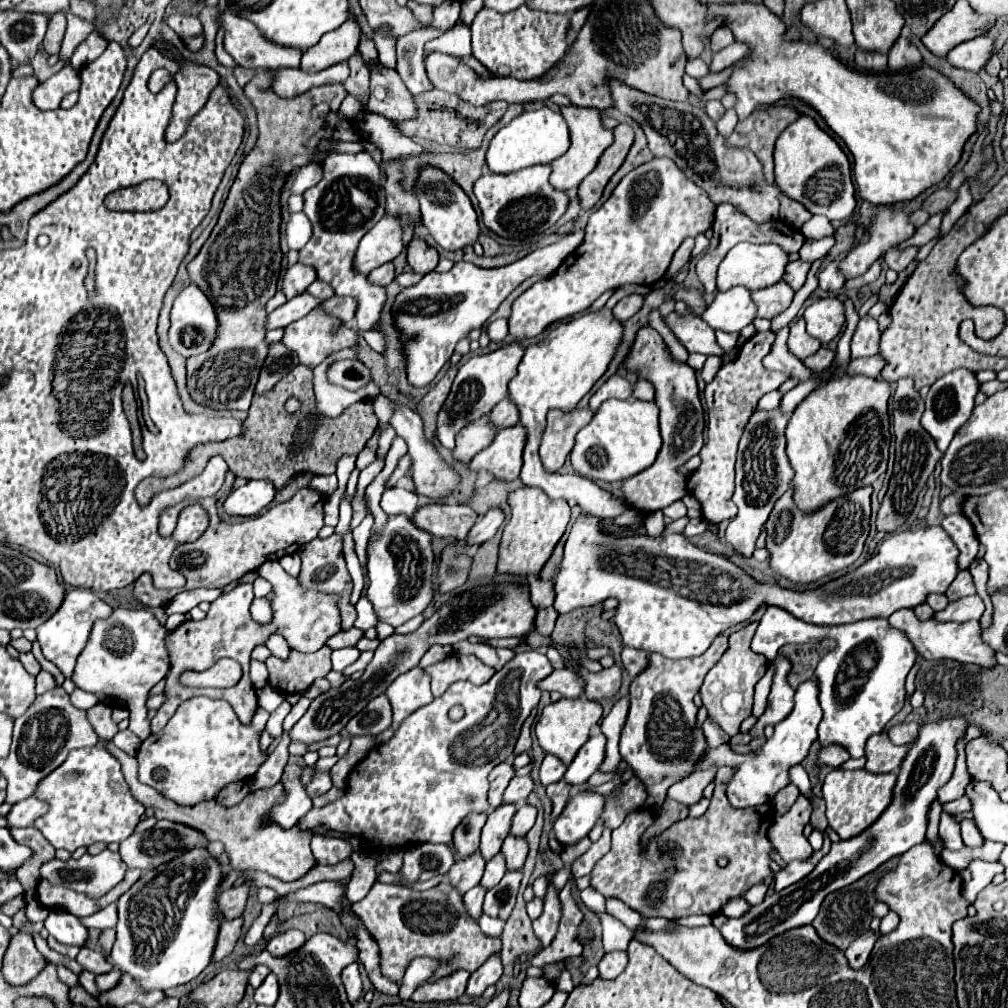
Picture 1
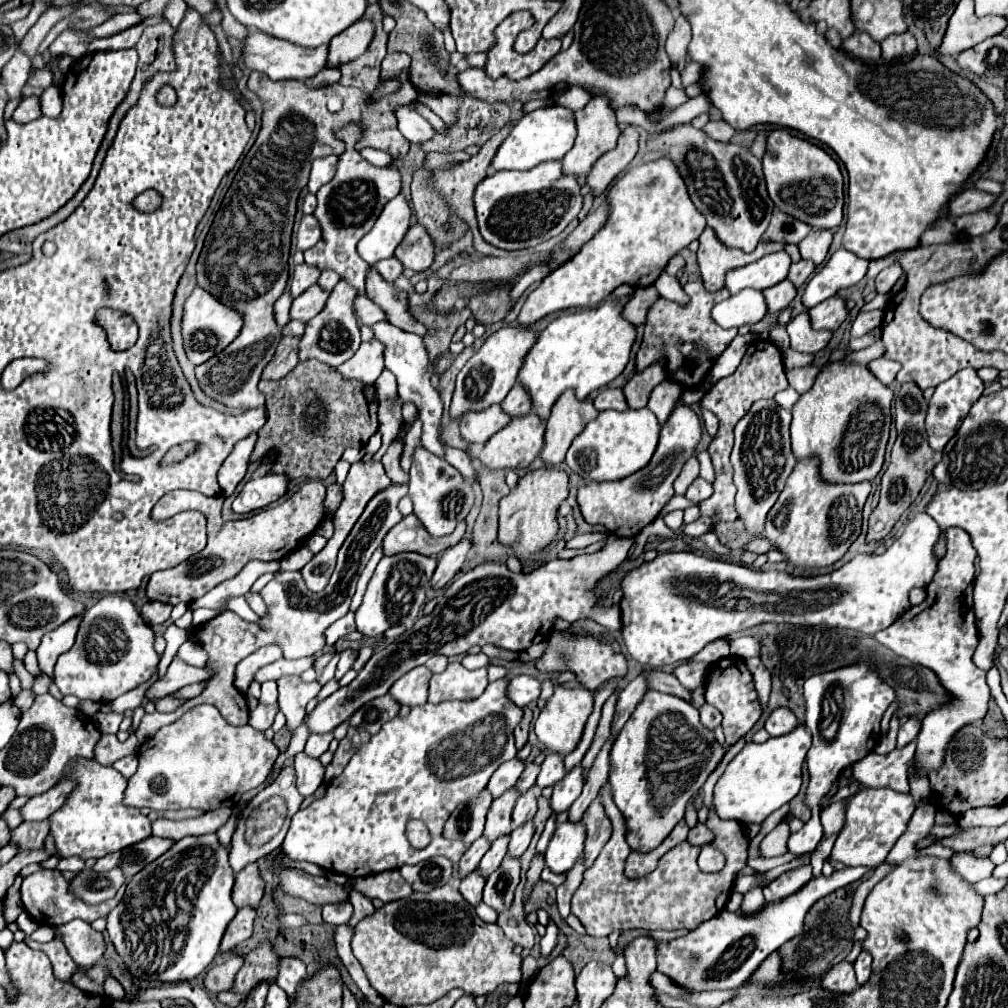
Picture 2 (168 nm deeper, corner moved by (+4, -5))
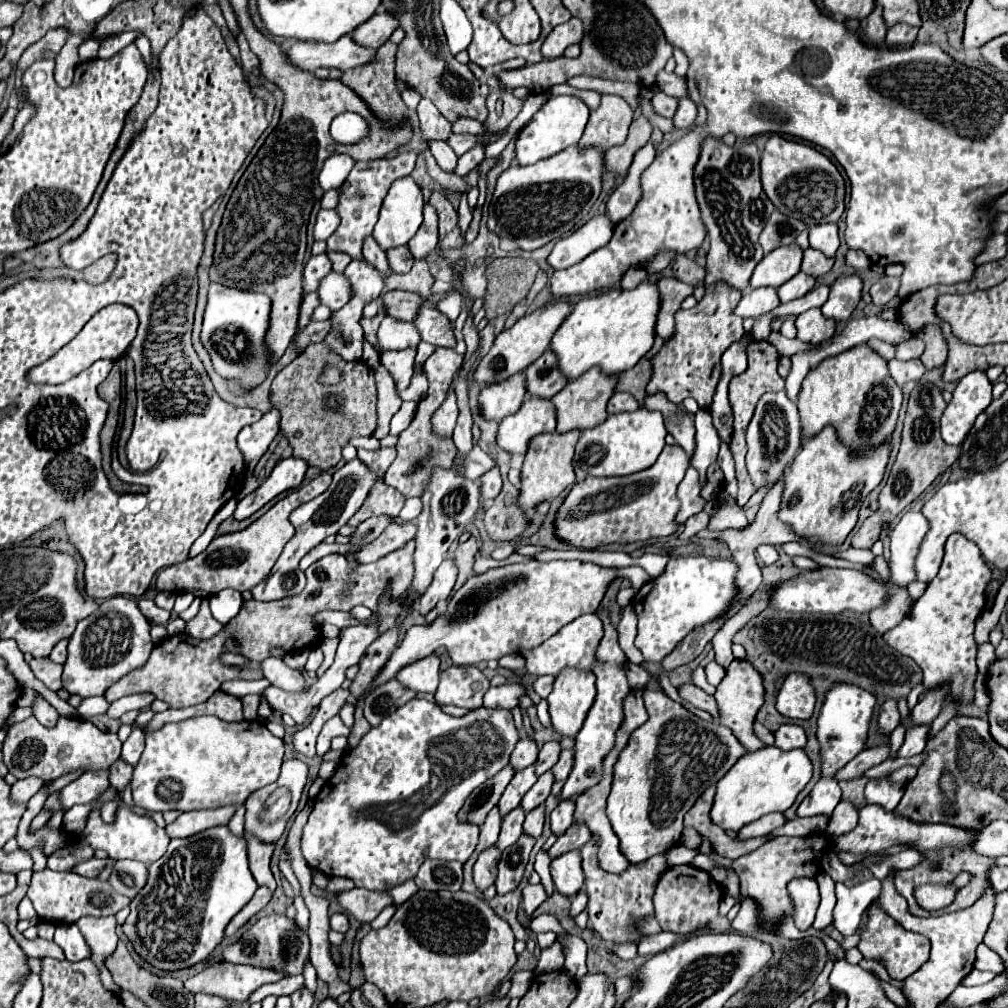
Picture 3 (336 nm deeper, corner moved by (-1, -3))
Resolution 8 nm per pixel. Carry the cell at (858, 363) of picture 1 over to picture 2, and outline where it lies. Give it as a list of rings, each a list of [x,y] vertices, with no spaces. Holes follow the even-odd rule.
[[[880,357],[880,359],[870,361],[870,363],[868,363],[868,369],[872,371],[872,375],[874,375],[880,383],[890,385],[890,383],[894,381],[896,373],[900,371],[900,365],[898,365],[898,361],[890,361],[890,359]]]

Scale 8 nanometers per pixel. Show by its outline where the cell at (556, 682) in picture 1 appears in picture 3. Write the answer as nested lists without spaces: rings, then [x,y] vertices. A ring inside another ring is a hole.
[[[519,683],[489,687],[489,691],[483,697],[483,707],[485,709],[513,709],[517,707],[521,695],[525,695],[525,689]]]

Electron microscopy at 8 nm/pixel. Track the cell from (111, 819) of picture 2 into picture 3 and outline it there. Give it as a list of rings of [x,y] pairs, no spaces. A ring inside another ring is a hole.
[[[109,789],[95,803],[91,803],[91,815],[89,815],[87,827],[83,831],[83,841],[89,843],[93,849],[105,849],[111,859],[137,859],[137,861],[143,861],[147,865],[157,861],[165,853],[165,847],[171,841],[169,835],[161,827],[157,827],[151,817],[135,815],[123,801],[119,801],[119,813],[117,813],[115,823],[111,823],[111,825],[103,823],[99,817],[99,807],[105,801],[113,801],[113,799],[119,799],[119,795],[113,789]]]

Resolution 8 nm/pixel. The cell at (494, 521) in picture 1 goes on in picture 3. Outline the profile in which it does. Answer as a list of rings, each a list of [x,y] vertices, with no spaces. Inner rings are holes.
[[[445,559],[439,565],[439,569],[435,571],[435,575],[433,575],[433,583],[429,585],[429,589],[419,599],[419,613],[423,617],[437,605],[439,599],[447,599],[449,597],[453,585],[455,585],[455,579],[457,579],[455,561],[453,559]]]

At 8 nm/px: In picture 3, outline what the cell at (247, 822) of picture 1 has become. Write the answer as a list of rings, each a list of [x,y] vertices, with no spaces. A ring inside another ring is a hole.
[[[351,889],[335,897],[343,911],[347,915],[353,915],[361,923],[371,923],[385,907],[393,905],[393,899],[387,893],[375,893],[365,889]]]

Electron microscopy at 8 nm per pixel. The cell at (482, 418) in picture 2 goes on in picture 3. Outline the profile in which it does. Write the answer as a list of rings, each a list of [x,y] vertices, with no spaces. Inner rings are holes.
[[[525,371],[511,375],[505,379],[505,383],[485,387],[479,395],[479,405],[481,413],[485,419],[497,419],[501,421],[503,417],[515,413],[525,397]]]

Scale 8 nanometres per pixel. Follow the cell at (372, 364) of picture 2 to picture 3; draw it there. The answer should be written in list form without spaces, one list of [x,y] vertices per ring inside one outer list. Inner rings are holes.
[[[385,317],[379,331],[377,331],[381,351],[385,349],[407,349],[417,347],[421,341],[421,335],[413,323],[405,323],[393,317]]]

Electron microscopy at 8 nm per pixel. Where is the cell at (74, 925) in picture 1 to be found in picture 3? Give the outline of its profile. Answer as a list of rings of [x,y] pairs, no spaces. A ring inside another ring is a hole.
[[[111,915],[111,917],[81,917],[75,925],[83,931],[89,947],[93,949],[91,959],[97,963],[97,967],[99,967],[99,971],[101,971],[101,981],[103,981],[103,985],[105,985],[109,991],[117,993],[119,987],[113,983],[109,971],[107,971],[105,965],[103,965],[103,959],[115,951],[117,941],[119,941],[115,915]]]

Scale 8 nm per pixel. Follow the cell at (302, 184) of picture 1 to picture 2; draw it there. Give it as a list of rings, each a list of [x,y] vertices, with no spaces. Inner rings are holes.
[[[330,155],[330,157],[316,159],[316,161],[312,163],[310,181],[308,181],[308,191],[310,191],[310,193],[316,193],[324,183],[328,183],[328,181],[334,177],[336,159],[338,159],[336,155]]]

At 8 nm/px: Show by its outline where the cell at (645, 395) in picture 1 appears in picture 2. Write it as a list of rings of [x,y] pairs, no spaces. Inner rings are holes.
[[[666,379],[662,381],[660,385],[656,385],[650,393],[650,399],[648,399],[648,409],[658,417],[660,423],[666,421],[666,417],[670,415],[674,403],[678,401],[680,397],[680,387],[678,383],[674,383],[672,379]]]

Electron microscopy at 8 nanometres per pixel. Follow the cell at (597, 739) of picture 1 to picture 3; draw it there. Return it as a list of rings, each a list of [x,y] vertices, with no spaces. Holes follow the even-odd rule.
[[[561,801],[557,805],[557,809],[551,813],[551,831],[553,835],[563,835],[571,823],[573,823],[573,809],[575,809],[575,803],[573,801]]]

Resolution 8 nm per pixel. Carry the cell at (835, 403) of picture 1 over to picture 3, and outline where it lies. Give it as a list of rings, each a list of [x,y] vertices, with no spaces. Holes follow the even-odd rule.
[[[867,343],[839,353],[837,357],[823,359],[811,371],[799,393],[799,415],[803,439],[817,435],[825,425],[837,429],[839,439],[855,451],[865,451],[871,445],[891,439],[901,407],[901,387],[893,381],[887,361],[873,351]]]

